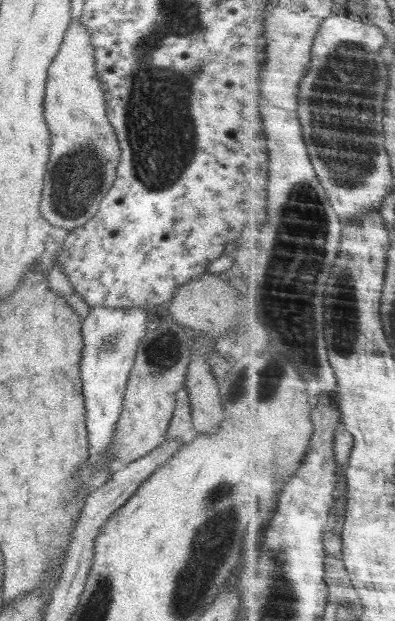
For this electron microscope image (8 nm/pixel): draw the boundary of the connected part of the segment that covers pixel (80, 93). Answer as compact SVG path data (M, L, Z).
M81 20L71 21L68 28L65 39L47 70L44 116L50 131L50 156L39 207L42 217L51 225L71 231L87 223L97 213L100 202L116 178L121 151L115 130L107 117L104 91L96 74L94 47L89 33Z

